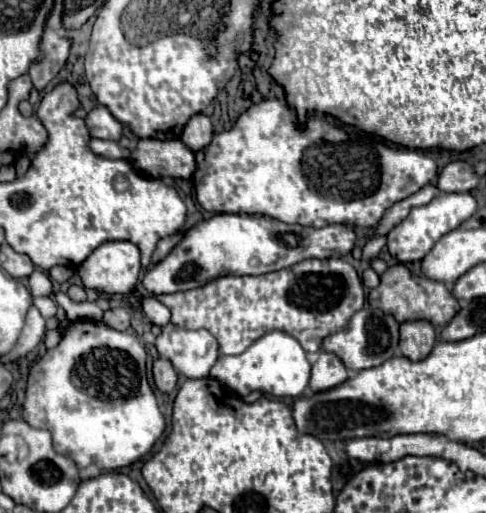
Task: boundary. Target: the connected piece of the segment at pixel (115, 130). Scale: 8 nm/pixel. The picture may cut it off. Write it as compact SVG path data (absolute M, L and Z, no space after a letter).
M97 105L93 111L89 111L85 121L87 121L87 129L93 139L119 141L123 127L117 119L113 119L113 115L103 105Z

